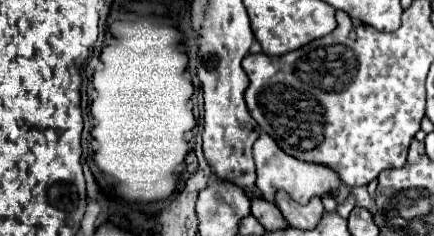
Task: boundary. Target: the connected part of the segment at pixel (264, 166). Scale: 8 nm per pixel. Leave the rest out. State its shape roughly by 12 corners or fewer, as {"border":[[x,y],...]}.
{"border":[[266,133],[254,143],[256,187],[276,203],[308,203],[342,187],[330,167],[286,155]]}

